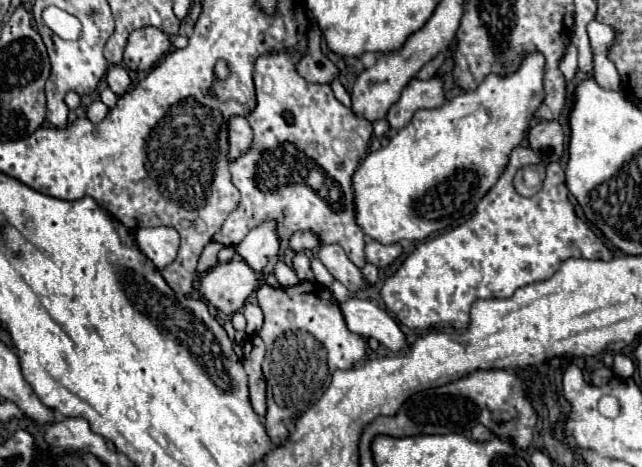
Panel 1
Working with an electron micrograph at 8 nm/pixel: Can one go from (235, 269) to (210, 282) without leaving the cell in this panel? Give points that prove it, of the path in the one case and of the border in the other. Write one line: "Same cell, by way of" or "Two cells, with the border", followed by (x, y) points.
Same cell, by way of (223, 280)

